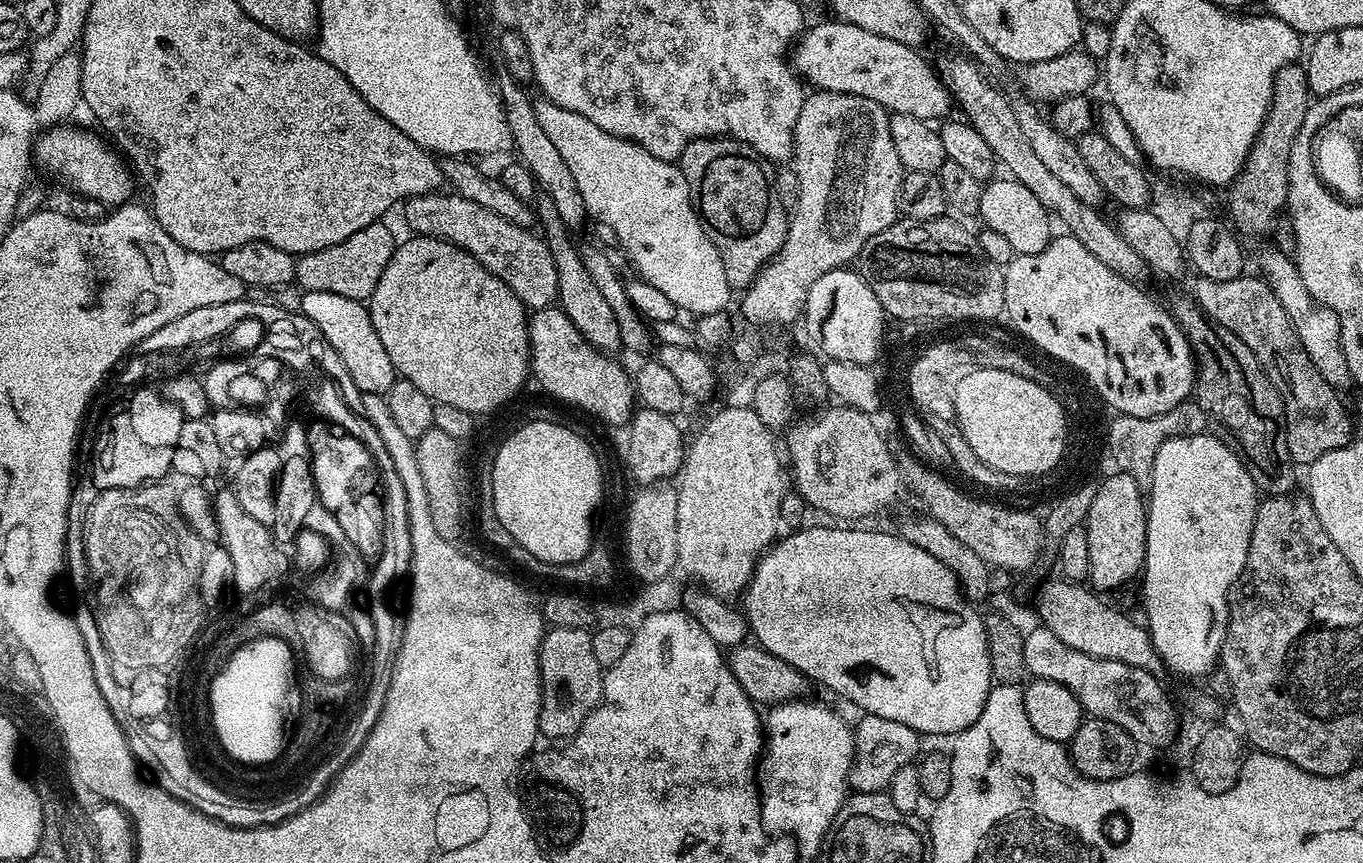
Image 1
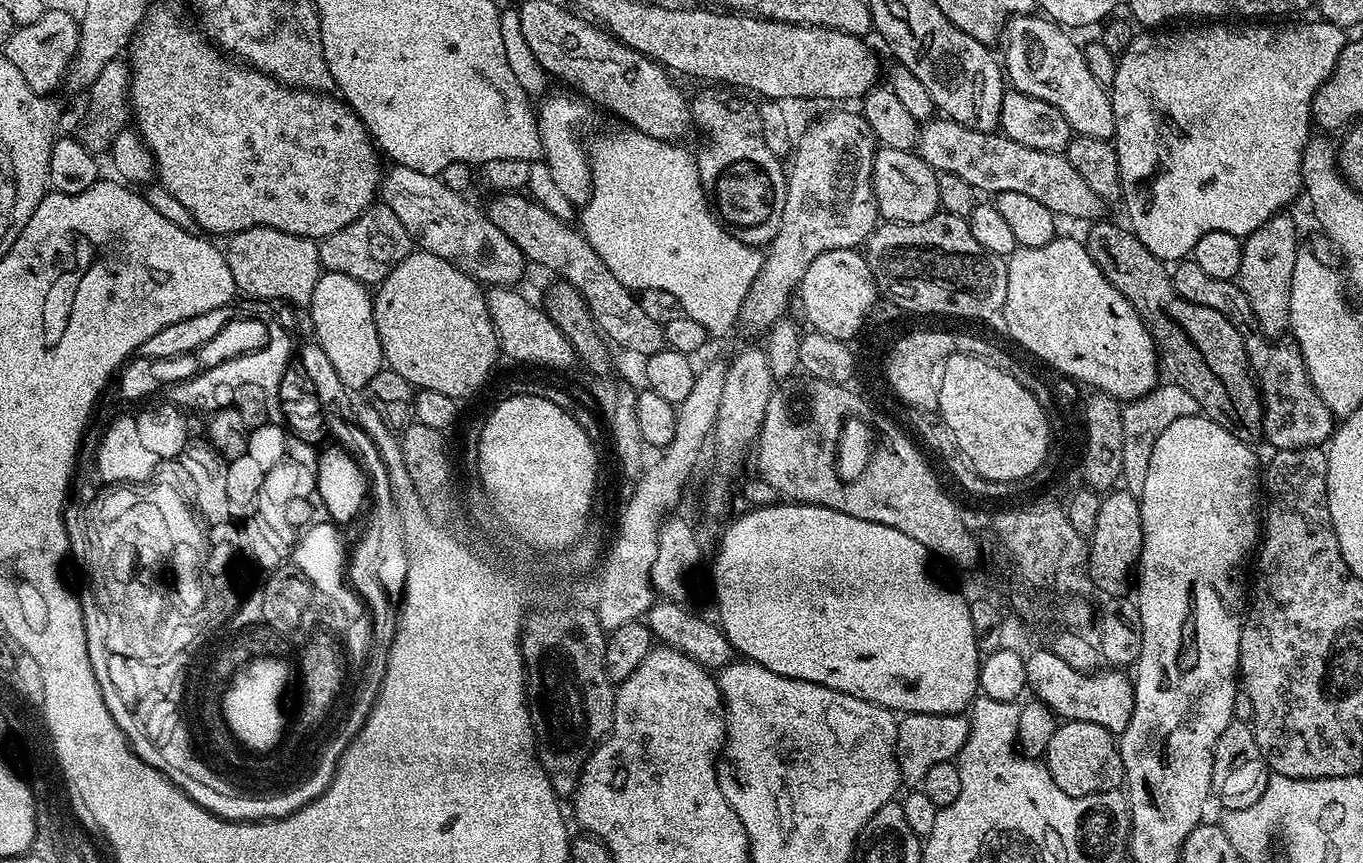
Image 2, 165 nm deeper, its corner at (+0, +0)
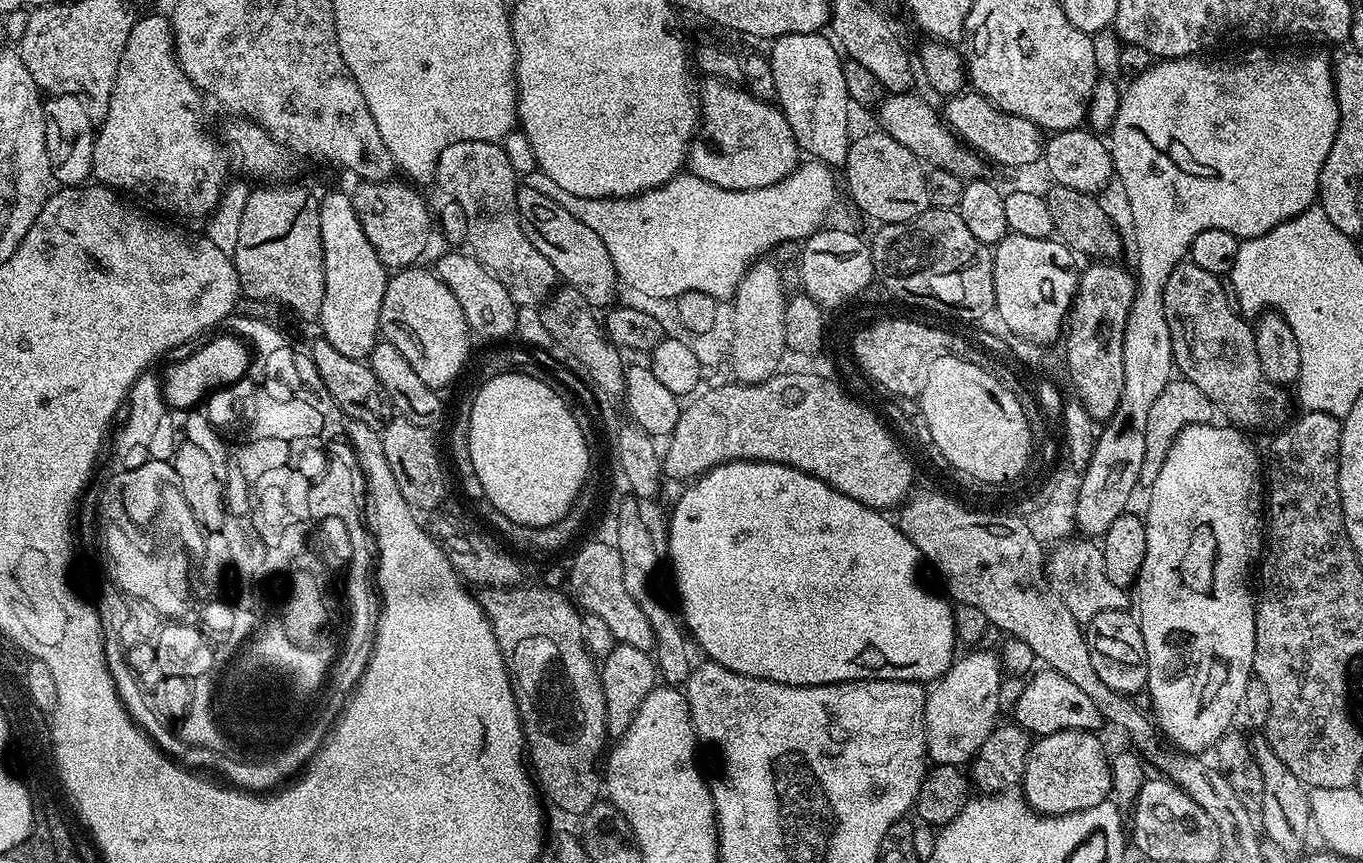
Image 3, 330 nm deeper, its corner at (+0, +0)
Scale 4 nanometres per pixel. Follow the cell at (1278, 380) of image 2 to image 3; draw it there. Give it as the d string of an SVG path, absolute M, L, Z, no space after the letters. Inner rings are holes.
M1181 262L1170 274L1170 278L1166 278L1164 309L1166 322L1170 326L1172 359L1175 367L1183 379L1194 382L1194 386L1198 386L1198 390L1202 390L1202 394L1210 398L1213 409L1219 415L1221 412L1229 425L1241 430L1279 429L1290 420L1288 396L1284 393L1287 391L1281 385L1270 382L1266 374L1262 374L1262 362L1258 362L1258 346L1253 325L1234 307L1229 289L1225 285L1223 288L1220 284L1223 284L1221 277L1210 274L1210 270L1202 270L1202 266L1191 262Z

